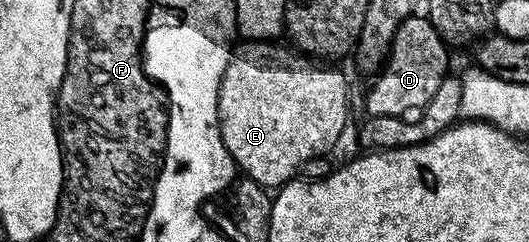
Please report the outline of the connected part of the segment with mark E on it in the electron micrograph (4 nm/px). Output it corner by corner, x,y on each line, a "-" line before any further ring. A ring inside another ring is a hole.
272,40
241,41
228,57
218,96
220,135
230,156
247,177
265,188
283,186
297,177
306,160
327,155
348,122
348,82
343,72
331,70
331,65
321,64
287,45
276,45
280,44

